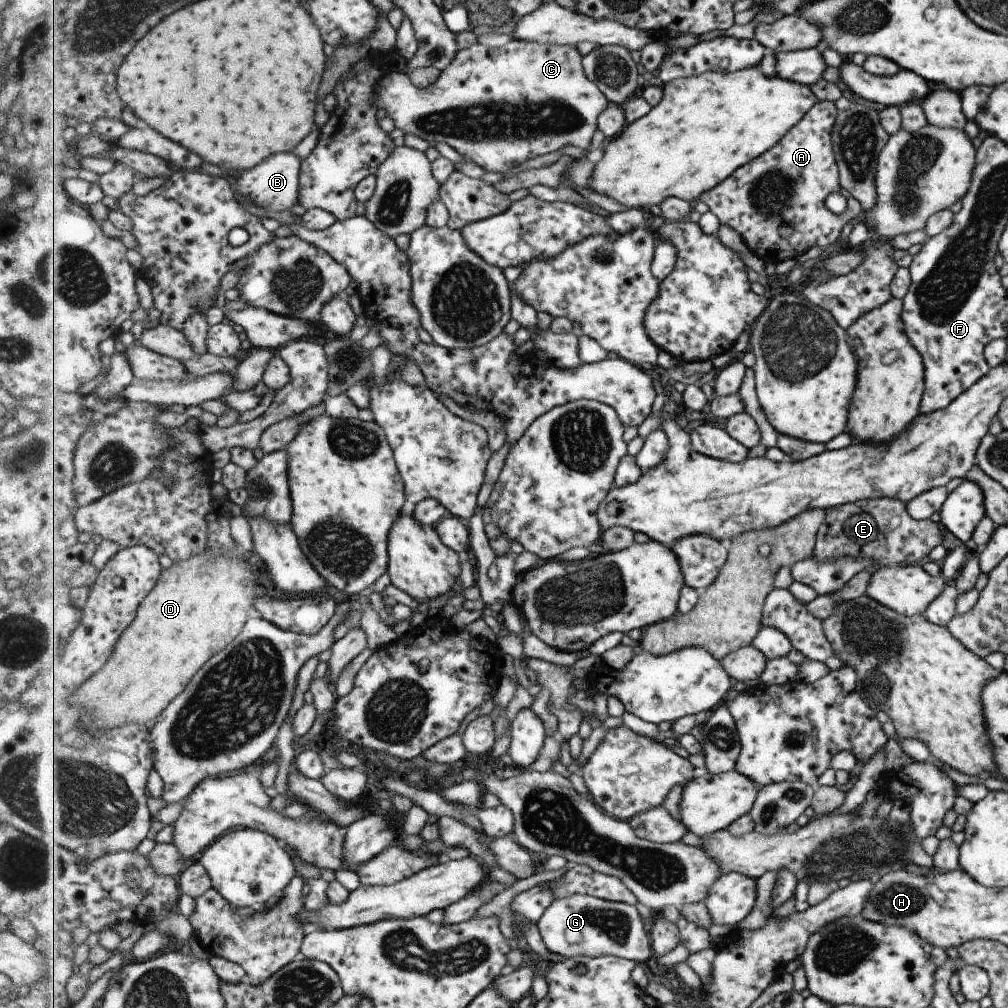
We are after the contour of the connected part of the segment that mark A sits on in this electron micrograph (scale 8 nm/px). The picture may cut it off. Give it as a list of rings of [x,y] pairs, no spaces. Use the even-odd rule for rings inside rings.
[[[827,101],[816,103],[816,108],[800,122],[776,147],[771,148],[760,160],[746,164],[740,172],[734,172],[732,178],[705,192],[700,200],[705,202],[714,214],[720,217],[724,224],[737,230],[751,252],[762,258],[766,264],[778,264],[787,258],[797,259],[806,254],[810,248],[828,247],[838,241],[841,231],[851,220],[858,219],[862,214],[861,205],[855,200],[839,182],[839,169],[833,154],[832,128],[838,117],[836,104]],[[831,193],[841,193],[847,201],[848,207],[842,215],[834,215],[826,209],[824,200]],[[790,224],[795,233],[790,238],[780,234],[780,228]]]

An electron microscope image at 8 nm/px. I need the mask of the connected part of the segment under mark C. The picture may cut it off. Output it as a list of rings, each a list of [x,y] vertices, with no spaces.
[[[513,40],[502,47],[476,43],[461,49],[455,62],[443,71],[436,84],[418,88],[409,72],[388,74],[374,92],[374,104],[387,110],[397,128],[430,142],[446,142],[462,156],[468,156],[486,171],[507,173],[522,163],[556,152],[564,146],[592,149],[594,134],[600,130],[602,112],[611,100],[599,84],[588,78],[584,57],[577,46],[540,44]]]

